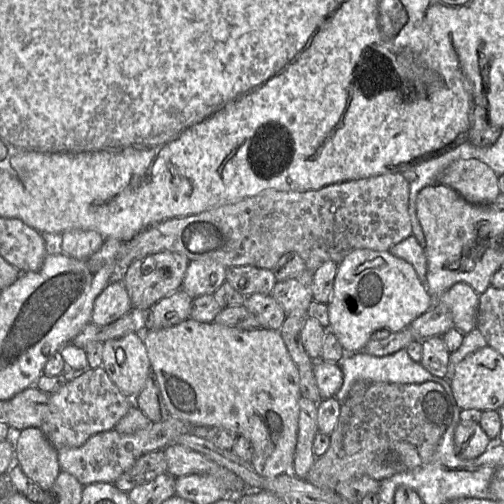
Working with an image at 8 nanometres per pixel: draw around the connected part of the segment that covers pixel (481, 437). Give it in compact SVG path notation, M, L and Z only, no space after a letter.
M479 423L458 424L455 428L455 452L463 459L477 458L491 447L492 442Z

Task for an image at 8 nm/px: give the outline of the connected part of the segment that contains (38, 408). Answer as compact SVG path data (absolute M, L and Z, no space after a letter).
M36 386L29 387L9 400L5 422L16 430L29 427L40 428L48 414L49 394Z

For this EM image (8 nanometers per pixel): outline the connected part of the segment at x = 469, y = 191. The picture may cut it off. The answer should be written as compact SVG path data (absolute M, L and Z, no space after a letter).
M461 159L451 163L439 177L438 184L455 190L476 206L488 206L500 193L498 176L479 159Z

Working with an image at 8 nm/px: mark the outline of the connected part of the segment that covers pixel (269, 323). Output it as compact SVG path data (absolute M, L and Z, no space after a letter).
M252 294L243 303L260 323L259 329L280 330L287 314L271 294Z

